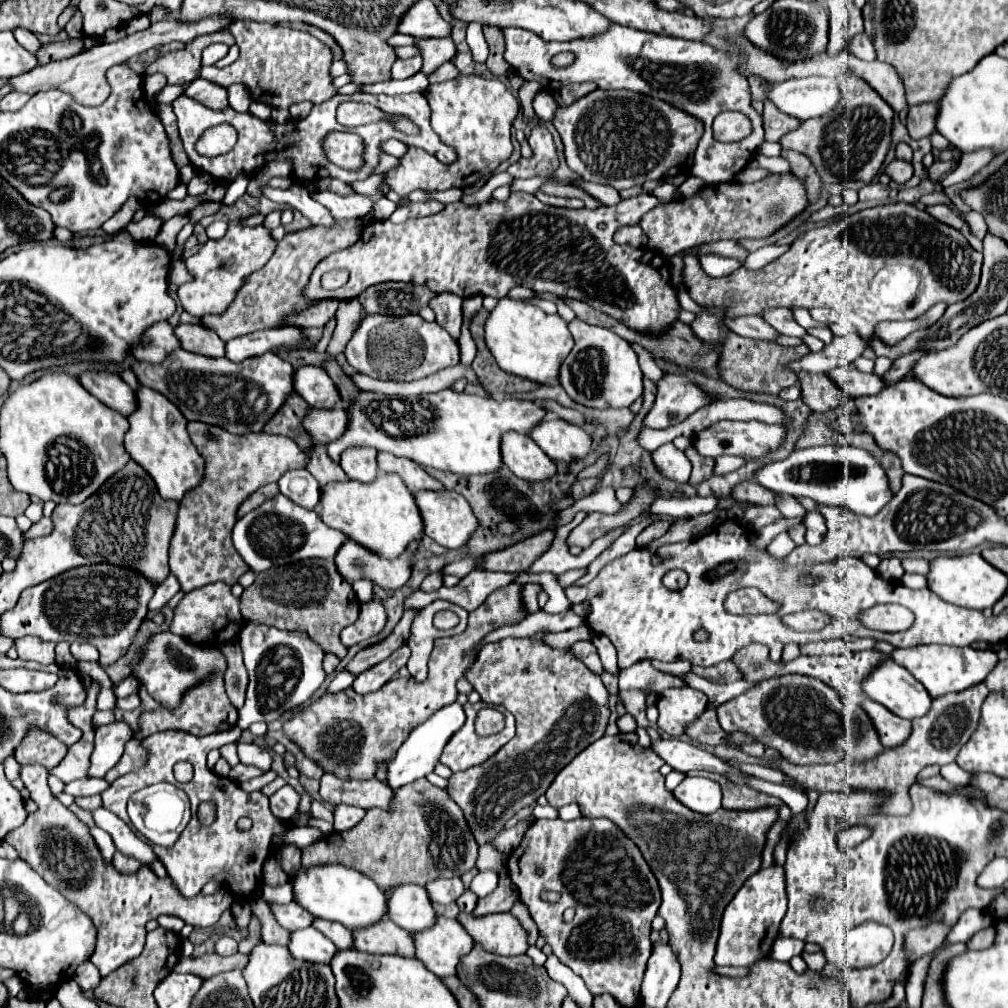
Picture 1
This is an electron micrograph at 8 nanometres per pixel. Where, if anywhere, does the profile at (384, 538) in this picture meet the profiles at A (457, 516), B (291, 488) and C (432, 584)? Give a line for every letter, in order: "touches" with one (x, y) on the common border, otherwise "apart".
A: touches (420, 513)
B: touches (319, 499)
C: apart

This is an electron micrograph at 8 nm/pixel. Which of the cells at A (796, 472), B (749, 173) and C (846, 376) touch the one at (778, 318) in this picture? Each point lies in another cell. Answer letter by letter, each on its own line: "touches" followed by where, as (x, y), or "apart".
A: apart
B: apart
C: apart

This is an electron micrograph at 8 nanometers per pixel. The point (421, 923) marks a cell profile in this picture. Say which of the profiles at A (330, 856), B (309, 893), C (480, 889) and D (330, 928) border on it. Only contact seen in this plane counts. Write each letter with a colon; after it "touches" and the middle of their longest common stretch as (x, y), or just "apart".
A: touches (406, 884)
B: touches (387, 904)
C: apart
D: apart

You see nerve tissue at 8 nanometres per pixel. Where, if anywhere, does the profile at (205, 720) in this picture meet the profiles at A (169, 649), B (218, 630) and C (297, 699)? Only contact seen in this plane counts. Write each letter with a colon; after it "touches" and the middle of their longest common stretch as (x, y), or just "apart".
A: touches (189, 689)
B: apart
C: touches (237, 718)

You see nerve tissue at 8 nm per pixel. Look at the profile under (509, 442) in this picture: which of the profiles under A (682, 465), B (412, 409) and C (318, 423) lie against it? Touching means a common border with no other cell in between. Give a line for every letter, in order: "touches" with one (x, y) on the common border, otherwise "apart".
A: apart
B: touches (501, 442)
C: apart

